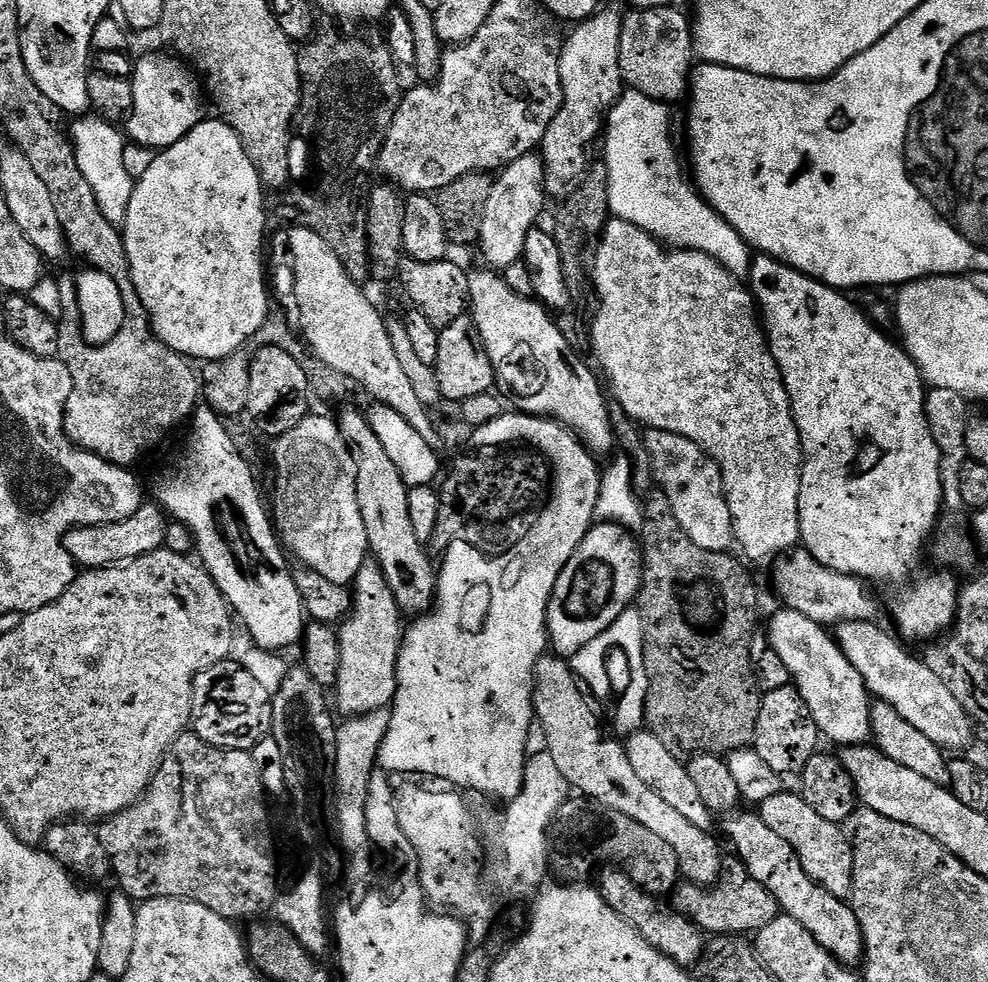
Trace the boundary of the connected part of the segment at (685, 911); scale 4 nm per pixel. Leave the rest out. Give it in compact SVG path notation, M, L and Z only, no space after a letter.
M732 858L720 869L720 876L711 887L684 882L675 889L675 911L693 920L701 932L718 936L744 936L755 934L770 926L774 918L782 915L778 902L762 882L758 882L746 870L739 858Z

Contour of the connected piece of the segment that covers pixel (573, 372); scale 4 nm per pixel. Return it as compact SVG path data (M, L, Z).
M472 270L468 272L468 298L472 321L478 326L478 334L482 334L486 354L490 354L490 362L494 366L495 387L505 397L508 395L512 399L514 409L564 424L588 447L588 451L593 456L603 458L608 451L613 451L616 448L616 440L611 432L610 417L607 414L606 392L597 373L595 371L592 373L584 365L584 360L580 357L581 353L572 348L570 342L563 337L557 321L553 319L549 309L545 308L539 300L532 296L516 293L504 281L503 275L492 270L483 271L474 272Z

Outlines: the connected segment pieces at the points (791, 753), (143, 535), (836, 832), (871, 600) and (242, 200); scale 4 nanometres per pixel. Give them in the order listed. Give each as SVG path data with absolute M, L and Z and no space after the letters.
M795 686L763 693L752 744L758 755L775 772L781 774L803 772L806 762L810 762L810 758L816 755L821 747L822 737L814 722L814 714L810 714L810 706L806 706L802 694Z
M141 503L140 508L130 518L113 524L91 524L81 528L71 528L64 536L66 554L74 558L81 569L110 568L118 564L126 564L137 560L151 552L165 547L164 539L170 523L159 503Z
M782 790L774 794L774 798L766 798L766 802L759 805L758 815L770 830L774 830L794 846L806 874L814 882L818 882L830 894L841 898L851 897L852 894L852 844L848 841L841 825L826 822L816 811L804 801L803 795L795 791Z
M797 547L791 554L785 555L776 566L776 573L772 576L773 582L776 583L776 592L784 599L783 603L798 614L806 614L806 618L825 626L837 626L852 620L877 619L880 604L871 592L873 589L856 576L847 576L822 566L822 562L815 560L807 548Z
M219 118L201 119L190 134L183 136L174 146L157 151L156 157L150 164L146 174L135 181L130 206L126 210L126 218L122 221L122 235L128 268L132 271L132 281L138 290L138 298L142 298L142 306L148 312L148 320L152 323L152 332L170 350L187 358L189 361L207 362L210 360L224 360L238 349L248 344L247 340L257 335L262 322L270 315L268 308L268 284L264 281L264 195L266 189L260 182L260 175L250 162L238 134L229 124Z

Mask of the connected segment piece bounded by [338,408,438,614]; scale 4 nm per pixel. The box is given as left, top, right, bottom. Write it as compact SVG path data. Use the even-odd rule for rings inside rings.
M344 408L338 415L340 433L354 458L356 467L356 485L358 486L358 506L362 510L362 522L366 522L366 538L370 549L371 559L386 574L386 582L390 582L390 590L394 590L394 598L398 602L401 613L423 614L432 607L436 599L437 565L432 565L433 557L429 549L414 534L414 526L410 523L410 509L407 506L409 485L404 483L402 474L398 474L398 466L394 466L390 454L379 440L378 434L370 426L367 415L356 408Z

